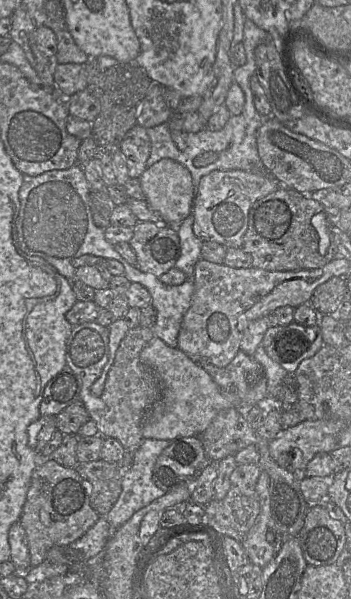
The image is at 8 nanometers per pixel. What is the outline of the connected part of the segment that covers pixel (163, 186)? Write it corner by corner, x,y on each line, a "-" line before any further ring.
167,158
159,160
147,167
139,180
147,203
163,225
176,227
192,213
195,188
191,173
182,164

